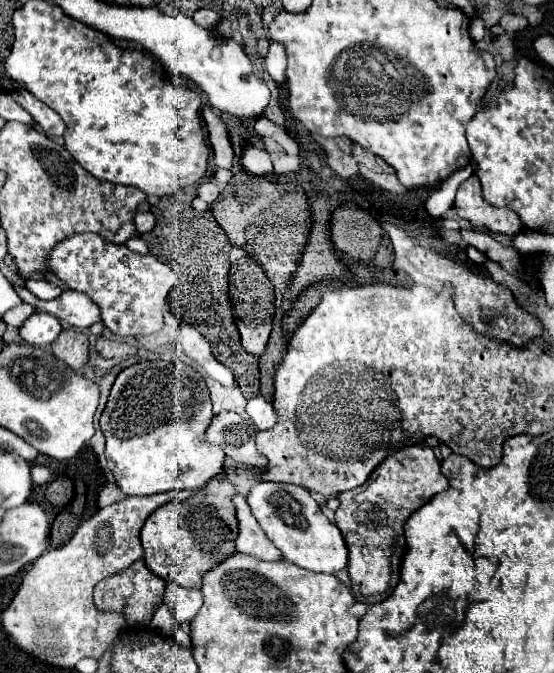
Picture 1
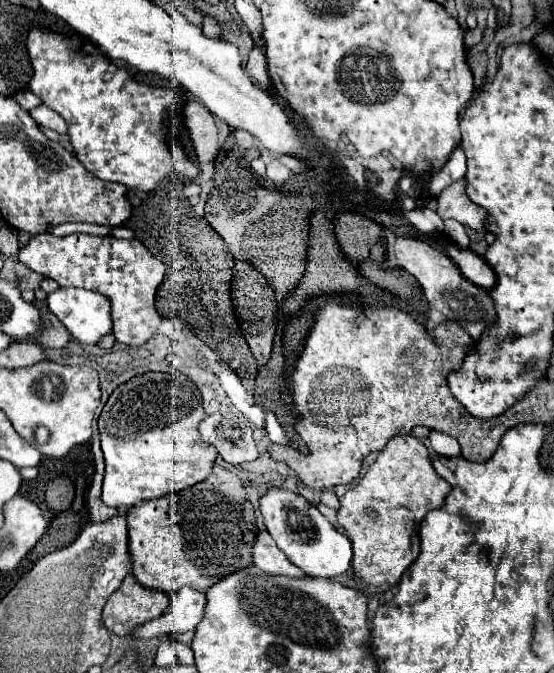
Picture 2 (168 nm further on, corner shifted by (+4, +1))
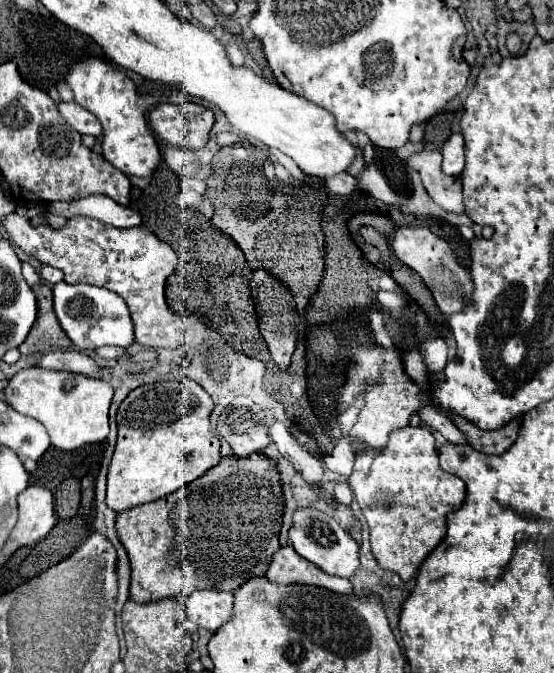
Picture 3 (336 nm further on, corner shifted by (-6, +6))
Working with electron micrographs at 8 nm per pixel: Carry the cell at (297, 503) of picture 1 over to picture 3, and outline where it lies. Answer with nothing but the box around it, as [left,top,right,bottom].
[288,508,360,578]

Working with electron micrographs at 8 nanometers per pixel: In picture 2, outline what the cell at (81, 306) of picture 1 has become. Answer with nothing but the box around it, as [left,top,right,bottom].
[46,287,112,345]

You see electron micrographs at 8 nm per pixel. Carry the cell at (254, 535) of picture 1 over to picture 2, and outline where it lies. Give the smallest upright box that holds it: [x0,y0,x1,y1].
[252,531,308,579]

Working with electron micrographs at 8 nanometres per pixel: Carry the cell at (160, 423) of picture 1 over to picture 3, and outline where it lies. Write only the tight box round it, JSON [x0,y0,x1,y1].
[106,380,220,512]

